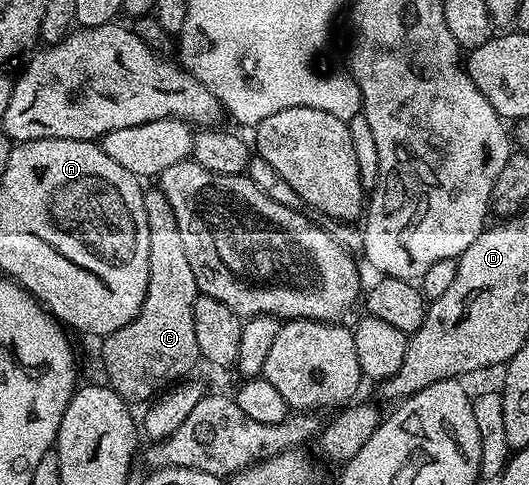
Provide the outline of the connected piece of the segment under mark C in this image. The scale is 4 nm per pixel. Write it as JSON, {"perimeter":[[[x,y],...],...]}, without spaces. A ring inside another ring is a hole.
{"perimeter":[[[147,189],[142,199],[144,216],[148,220],[148,292],[144,296],[140,312],[134,319],[124,324],[124,328],[101,339],[102,366],[106,369],[107,378],[105,381],[127,404],[149,403],[163,390],[185,379],[189,375],[186,373],[200,362],[194,323],[194,305],[200,297],[200,291],[192,276],[192,264],[188,264],[188,252],[184,252],[184,239],[180,237],[180,228],[176,228],[176,216],[161,189]]]}

